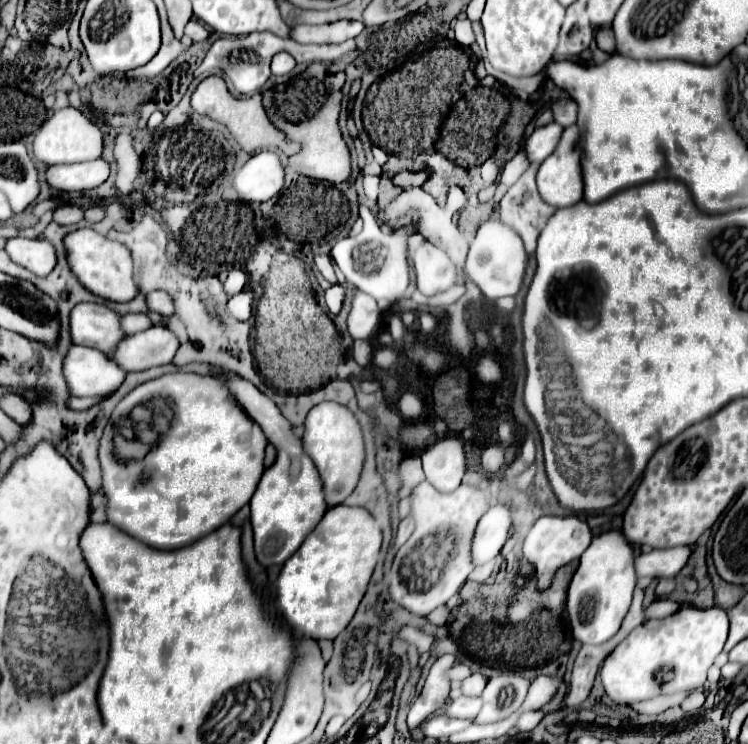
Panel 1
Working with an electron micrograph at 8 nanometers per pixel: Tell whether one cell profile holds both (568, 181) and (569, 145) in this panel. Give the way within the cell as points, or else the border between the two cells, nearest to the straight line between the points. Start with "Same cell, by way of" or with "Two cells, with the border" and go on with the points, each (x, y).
Same cell, by way of (563, 163)

